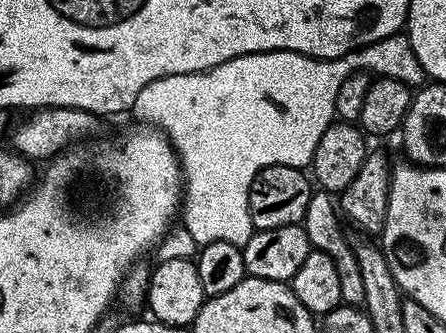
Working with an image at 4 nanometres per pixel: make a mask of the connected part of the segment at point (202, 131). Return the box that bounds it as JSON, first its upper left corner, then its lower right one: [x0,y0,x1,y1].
[132,32,428,247]

